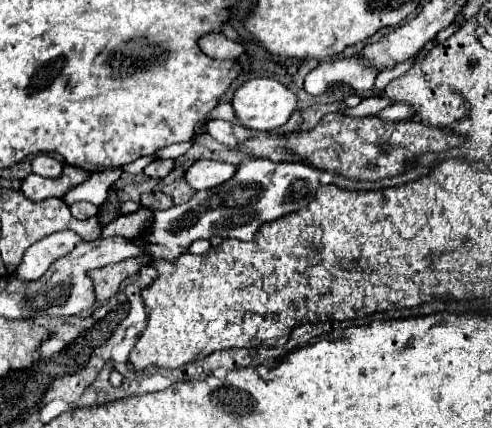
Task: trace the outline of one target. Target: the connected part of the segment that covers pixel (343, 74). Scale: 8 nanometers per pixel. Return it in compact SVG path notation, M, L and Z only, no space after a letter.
M357 57L323 61L305 77L305 91L309 95L323 95L329 89L329 85L335 85L335 83L365 91L373 87L377 75L379 75L377 69L367 67Z

